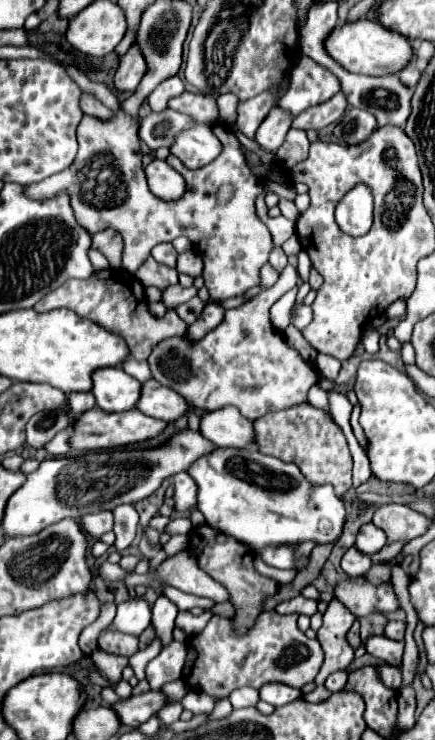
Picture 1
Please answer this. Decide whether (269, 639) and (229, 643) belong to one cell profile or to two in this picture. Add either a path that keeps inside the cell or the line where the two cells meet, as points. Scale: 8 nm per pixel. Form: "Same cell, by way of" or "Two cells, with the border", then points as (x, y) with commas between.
Same cell, by way of (249, 639)

